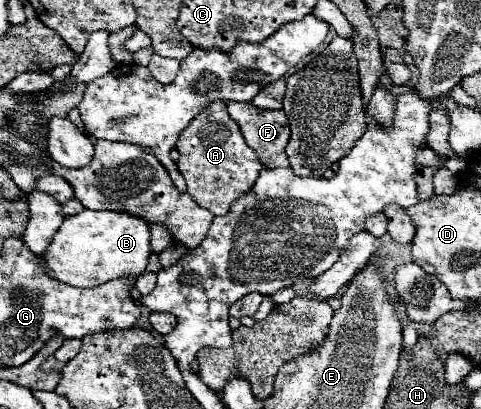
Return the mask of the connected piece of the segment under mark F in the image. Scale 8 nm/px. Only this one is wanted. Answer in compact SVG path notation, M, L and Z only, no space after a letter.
M228 101L228 113L264 167L290 167L284 151L290 139L290 125L282 109L266 111L252 103Z

